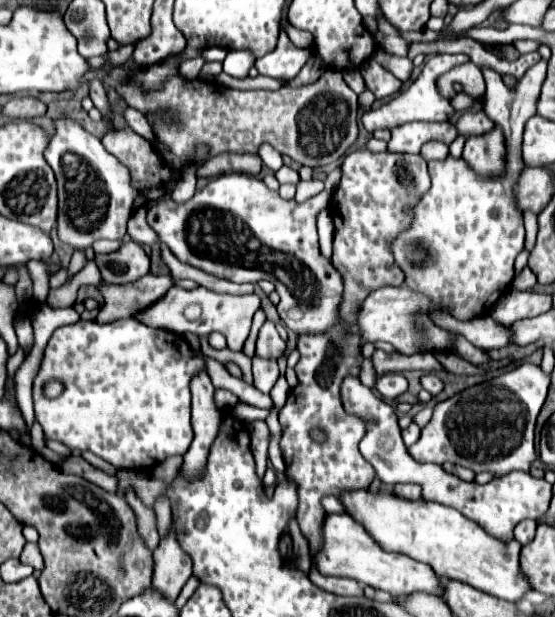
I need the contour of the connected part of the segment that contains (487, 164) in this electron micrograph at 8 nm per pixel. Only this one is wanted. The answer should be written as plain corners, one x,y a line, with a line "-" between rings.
499,126
483,136
469,136
463,148
469,168
481,178
505,174
505,136

